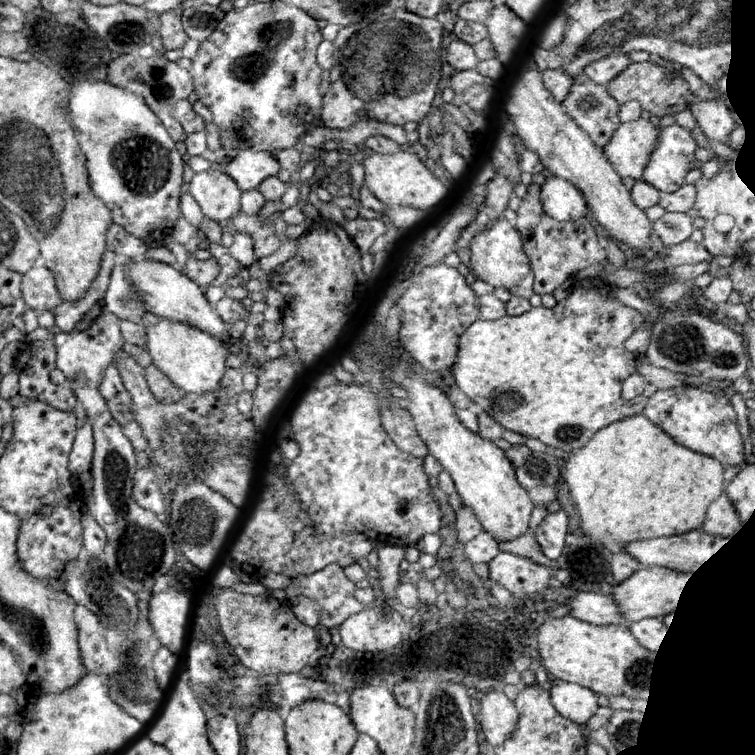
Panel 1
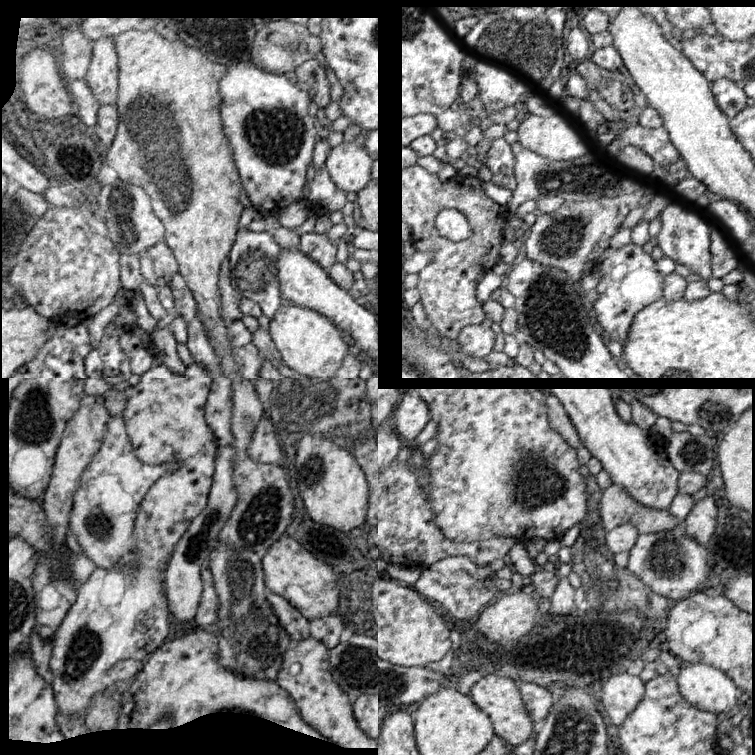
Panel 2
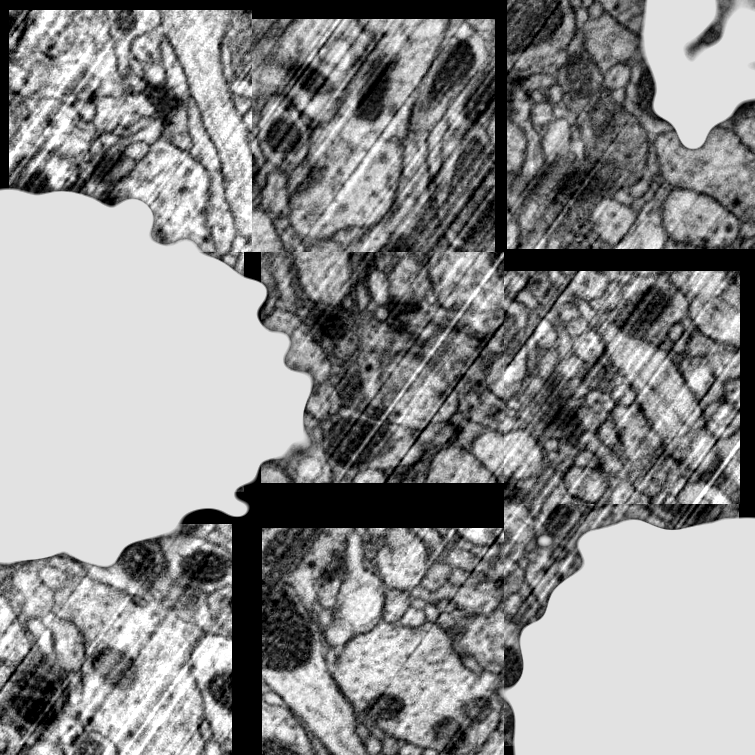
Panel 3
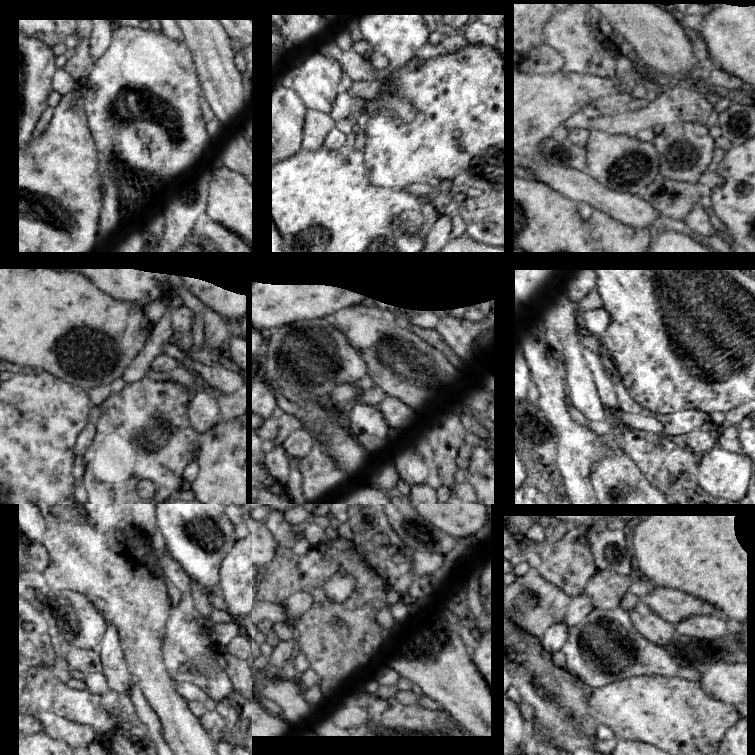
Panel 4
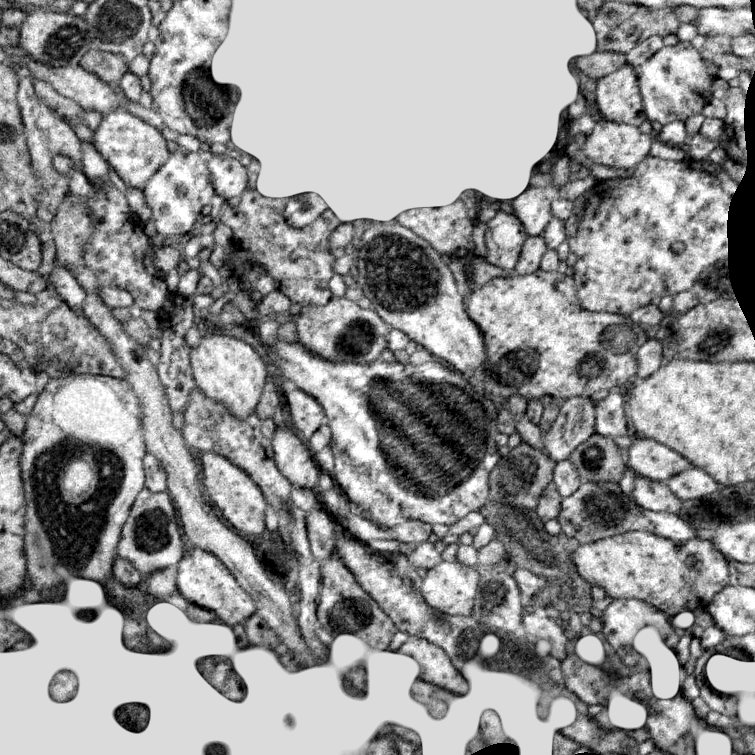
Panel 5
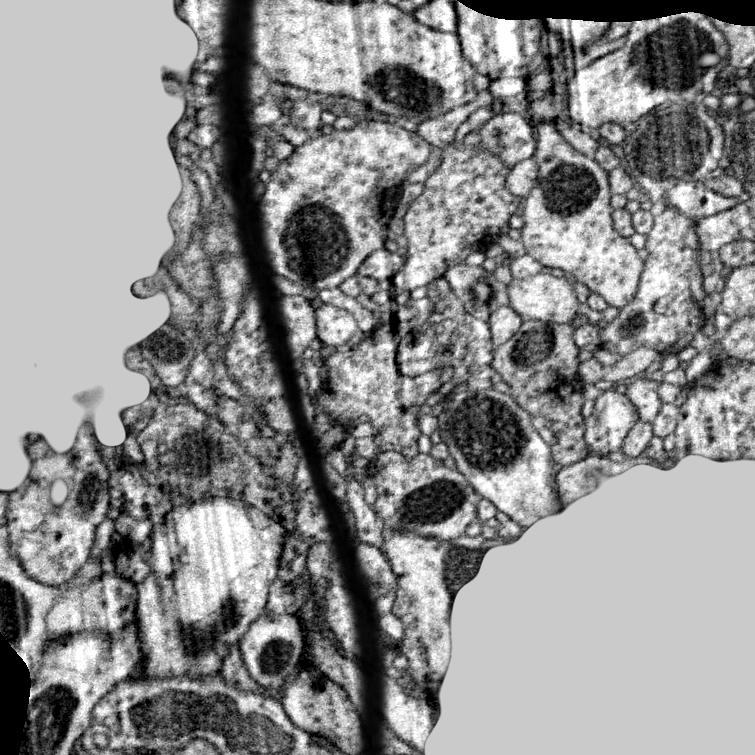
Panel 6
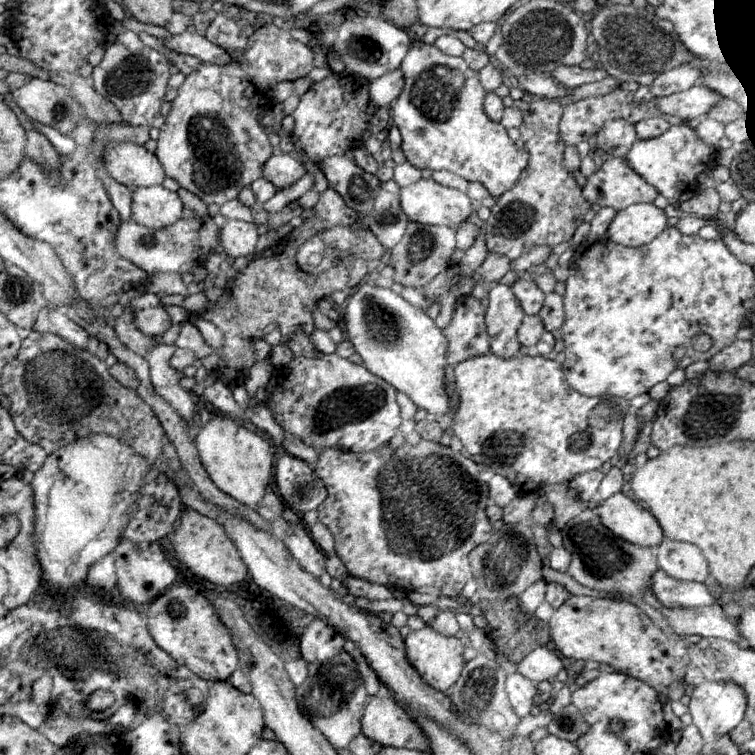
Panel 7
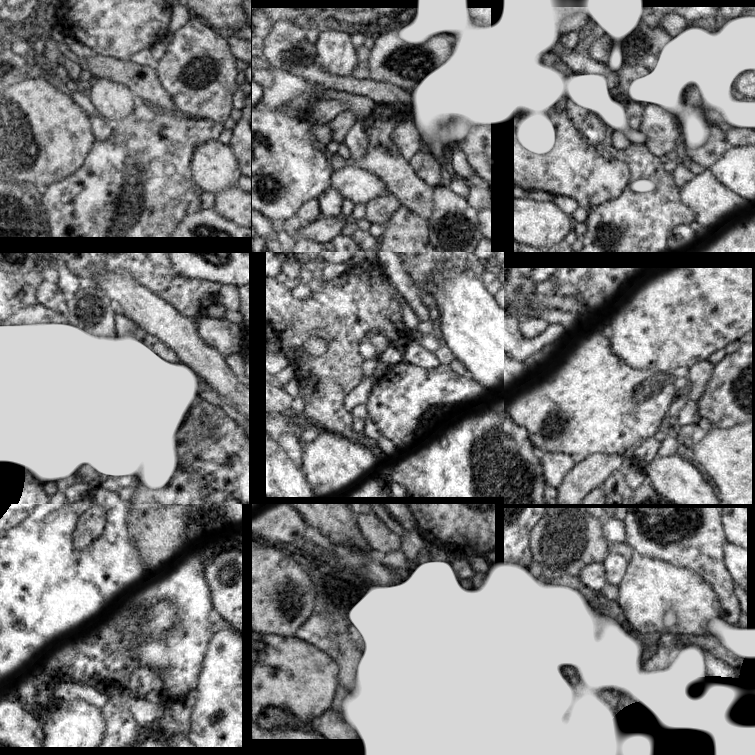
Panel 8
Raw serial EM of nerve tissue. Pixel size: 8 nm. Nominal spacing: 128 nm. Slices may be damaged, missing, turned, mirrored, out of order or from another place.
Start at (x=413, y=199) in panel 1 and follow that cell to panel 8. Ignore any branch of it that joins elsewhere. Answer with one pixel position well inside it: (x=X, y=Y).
(x=535, y=224)

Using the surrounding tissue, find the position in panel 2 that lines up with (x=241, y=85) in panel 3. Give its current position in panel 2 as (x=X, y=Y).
(x=243, y=300)

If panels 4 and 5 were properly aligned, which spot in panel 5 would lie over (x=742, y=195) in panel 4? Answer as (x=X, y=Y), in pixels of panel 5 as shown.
(x=181, y=59)

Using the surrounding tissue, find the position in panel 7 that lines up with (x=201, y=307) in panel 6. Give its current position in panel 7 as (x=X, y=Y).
(x=46, y=242)

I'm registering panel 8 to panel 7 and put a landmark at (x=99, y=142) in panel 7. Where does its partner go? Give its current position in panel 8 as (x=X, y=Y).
(x=169, y=136)

